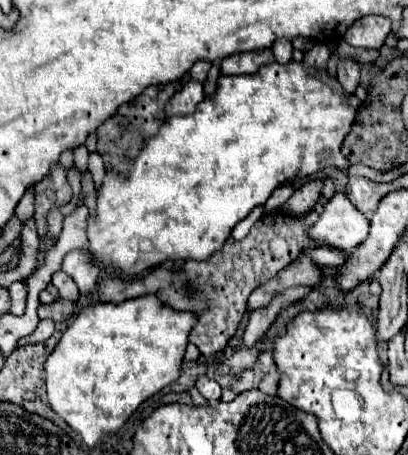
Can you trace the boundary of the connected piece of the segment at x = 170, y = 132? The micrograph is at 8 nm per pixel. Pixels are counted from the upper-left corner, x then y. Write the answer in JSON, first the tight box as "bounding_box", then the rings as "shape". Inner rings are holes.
{"bounding_box":[89,62,357,276],"shape":[[[287,62],[287,64],[265,64],[259,68],[257,74],[249,74],[249,76],[219,76],[217,80],[217,92],[211,98],[205,98],[195,114],[189,116],[173,116],[169,118],[161,130],[157,132],[157,136],[153,136],[153,140],[147,140],[143,150],[139,152],[139,156],[135,158],[135,164],[129,172],[127,178],[119,178],[117,174],[107,174],[103,188],[99,190],[97,196],[97,218],[91,220],[89,218],[89,252],[95,256],[95,260],[103,262],[103,264],[113,264],[113,268],[119,268],[123,274],[127,276],[135,276],[143,270],[149,270],[165,260],[205,260],[209,258],[213,252],[219,252],[223,242],[231,236],[231,230],[237,222],[241,222],[255,206],[263,206],[267,202],[267,198],[273,194],[273,190],[285,186],[285,182],[291,182],[293,178],[297,178],[303,170],[303,178],[311,176],[323,168],[329,166],[337,166],[341,170],[349,168],[349,162],[345,160],[345,156],[341,154],[341,146],[345,136],[351,132],[351,126],[355,122],[357,116],[357,108],[353,108],[349,104],[349,94],[345,94],[345,90],[341,88],[341,84],[337,82],[335,76],[331,76],[327,70],[315,70],[311,66],[305,66],[303,62]]]}

